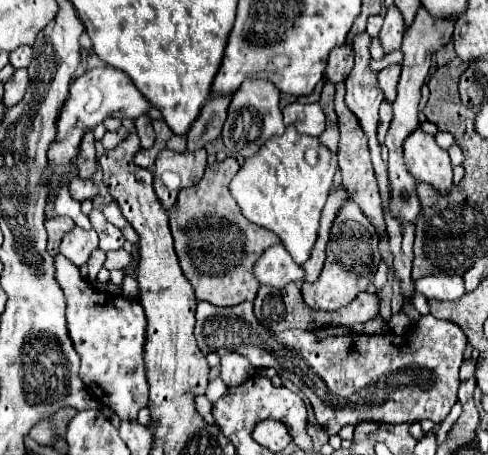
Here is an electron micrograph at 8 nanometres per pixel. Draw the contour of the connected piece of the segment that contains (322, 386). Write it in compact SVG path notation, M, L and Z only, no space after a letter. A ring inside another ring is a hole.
M199 301L197 303L197 323L195 323L195 339L199 343L199 349L207 355L207 353L217 353L217 355L225 355L225 353L239 353L243 357L247 357L251 361L253 367L275 367L275 371L281 375L281 377L287 377L291 383L295 383L303 393L305 397L311 401L311 407L317 415L317 423L327 431L327 435L337 435L337 431L343 427L343 425L357 425L359 421L383 421L383 423L407 423L407 421L421 421L421 419L431 419L433 423L441 423L449 409L453 407L455 399L457 399L457 389L459 389L459 367L463 363L463 351L467 347L467 337L465 333L461 331L459 325L451 323L451 321L443 321L443 319L435 319L433 315L421 315L415 329L409 329L407 333L403 335L395 335L395 333L383 333L383 335L371 335L367 337L367 333L345 333L341 337L327 337L323 341L317 341L315 335L311 331L299 331L299 329L293 329L293 331L283 331L283 333L273 333L273 331L267 331L253 315L253 305L251 303L239 303L235 307L217 307L217 305L211 305L211 303L205 303L205 301Z

